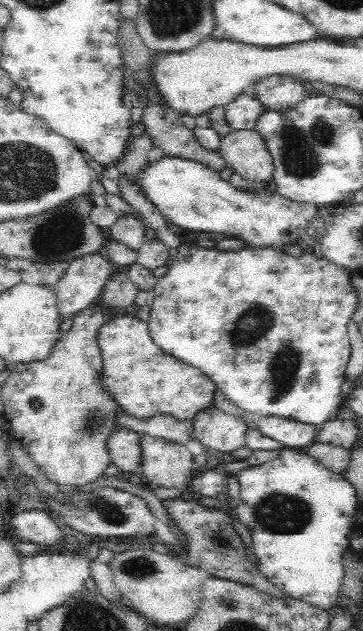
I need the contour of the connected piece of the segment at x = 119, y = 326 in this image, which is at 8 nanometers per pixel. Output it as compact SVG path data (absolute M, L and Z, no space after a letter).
M115 317L101 327L98 343L102 350L104 386L123 406L123 411L148 418L156 413L169 413L185 421L193 420L213 406L217 385L197 367L175 359L162 351L148 333L148 323L139 317Z

